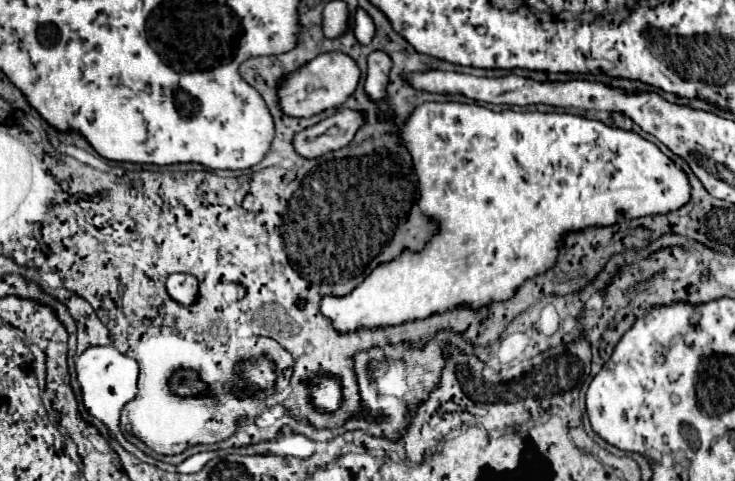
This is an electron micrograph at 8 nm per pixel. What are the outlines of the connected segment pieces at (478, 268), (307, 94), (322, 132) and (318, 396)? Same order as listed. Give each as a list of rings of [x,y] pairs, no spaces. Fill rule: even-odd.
[[[424,102],[422,106],[418,106],[414,110],[414,114],[408,118],[404,130],[402,130],[402,138],[412,154],[412,160],[416,162],[416,174],[420,178],[420,210],[426,216],[432,216],[440,222],[440,232],[436,234],[436,238],[430,240],[430,244],[426,246],[424,252],[420,254],[408,254],[404,252],[400,258],[396,258],[396,262],[390,262],[388,266],[378,266],[352,294],[344,296],[344,298],[324,298],[324,302],[320,304],[322,314],[328,316],[332,320],[332,324],[336,326],[336,330],[354,330],[354,328],[376,328],[376,326],[396,326],[402,324],[406,320],[416,320],[416,318],[426,318],[434,312],[444,312],[450,310],[454,306],[458,306],[460,302],[472,306],[472,308],[480,308],[486,306],[488,302],[494,300],[504,300],[510,298],[516,290],[516,286],[520,286],[520,282],[524,282],[530,276],[536,276],[548,268],[554,266],[556,262],[556,254],[558,254],[558,246],[560,246],[560,236],[568,230],[580,230],[584,226],[612,226],[618,218],[620,212],[628,214],[630,218],[638,218],[638,216],[648,216],[648,214],[664,214],[668,210],[676,210],[680,206],[684,206],[684,202],[688,202],[690,198],[690,186],[688,186],[688,178],[682,170],[678,170],[674,166],[674,162],[664,156],[656,144],[648,142],[646,138],[642,138],[636,132],[630,130],[622,130],[622,128],[614,128],[614,126],[606,126],[598,120],[588,120],[582,116],[572,116],[572,114],[544,114],[544,112],[514,112],[514,110],[504,110],[504,112],[494,112],[490,108],[484,108],[480,104],[466,104],[466,102]]]
[[[328,52],[316,56],[312,62],[304,64],[296,74],[288,74],[284,78],[284,86],[280,86],[280,108],[288,116],[314,116],[328,108],[342,106],[356,90],[360,82],[360,68],[344,52]]]
[[[342,108],[330,118],[296,134],[294,148],[304,158],[316,158],[330,150],[348,146],[348,142],[352,142],[352,138],[364,124],[366,124],[364,112]]]
[[[318,378],[312,388],[312,400],[322,410],[336,410],[340,404],[340,382],[338,378]]]

